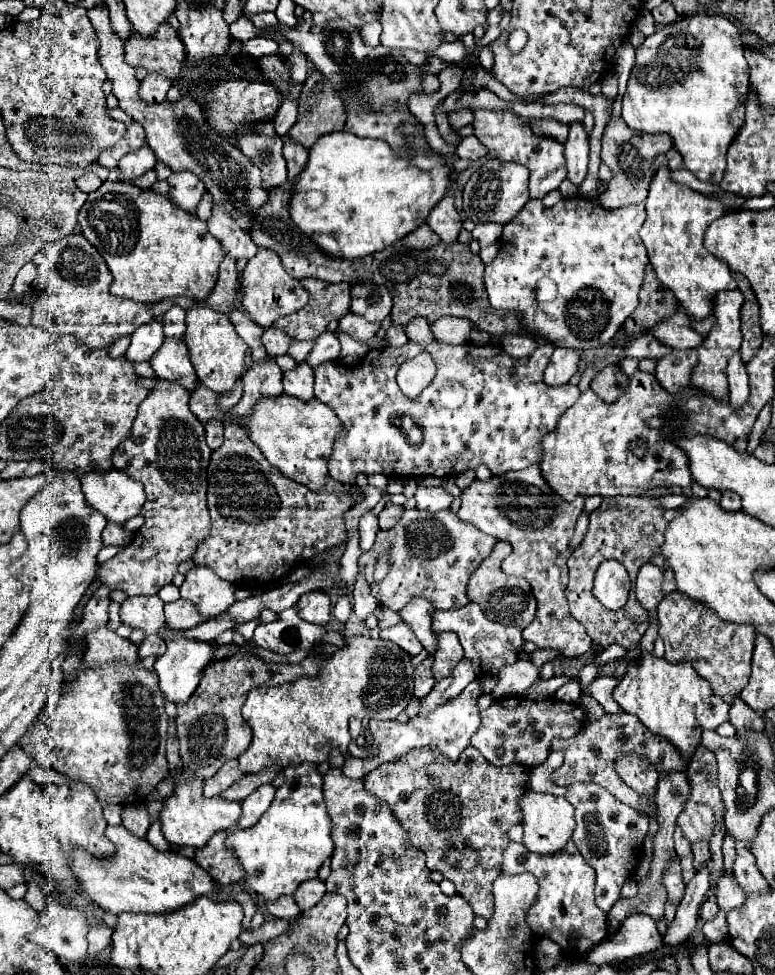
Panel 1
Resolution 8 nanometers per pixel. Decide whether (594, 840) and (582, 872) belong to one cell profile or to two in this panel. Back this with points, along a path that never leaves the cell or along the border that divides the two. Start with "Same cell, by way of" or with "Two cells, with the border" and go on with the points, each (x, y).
Two cells, with the border (572, 839), (585, 862), (592, 866), (596, 872), (594, 899), (607, 913)

